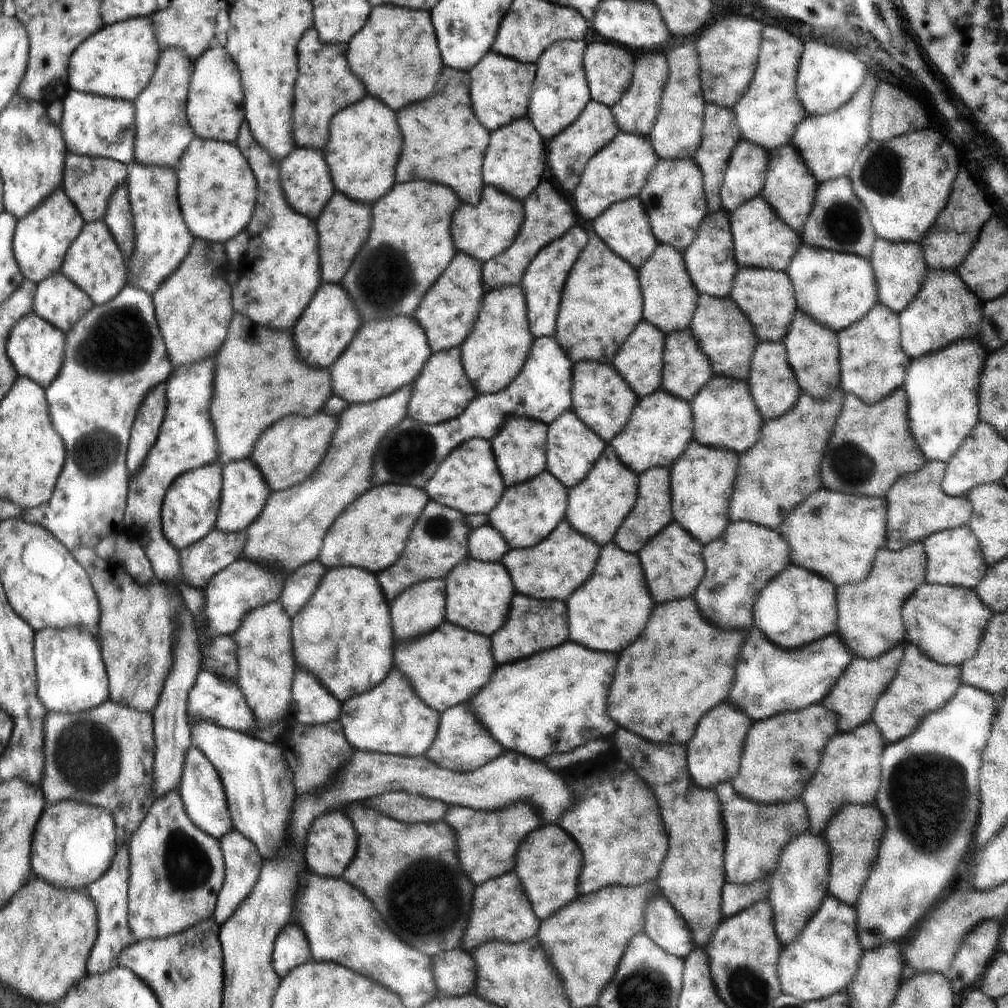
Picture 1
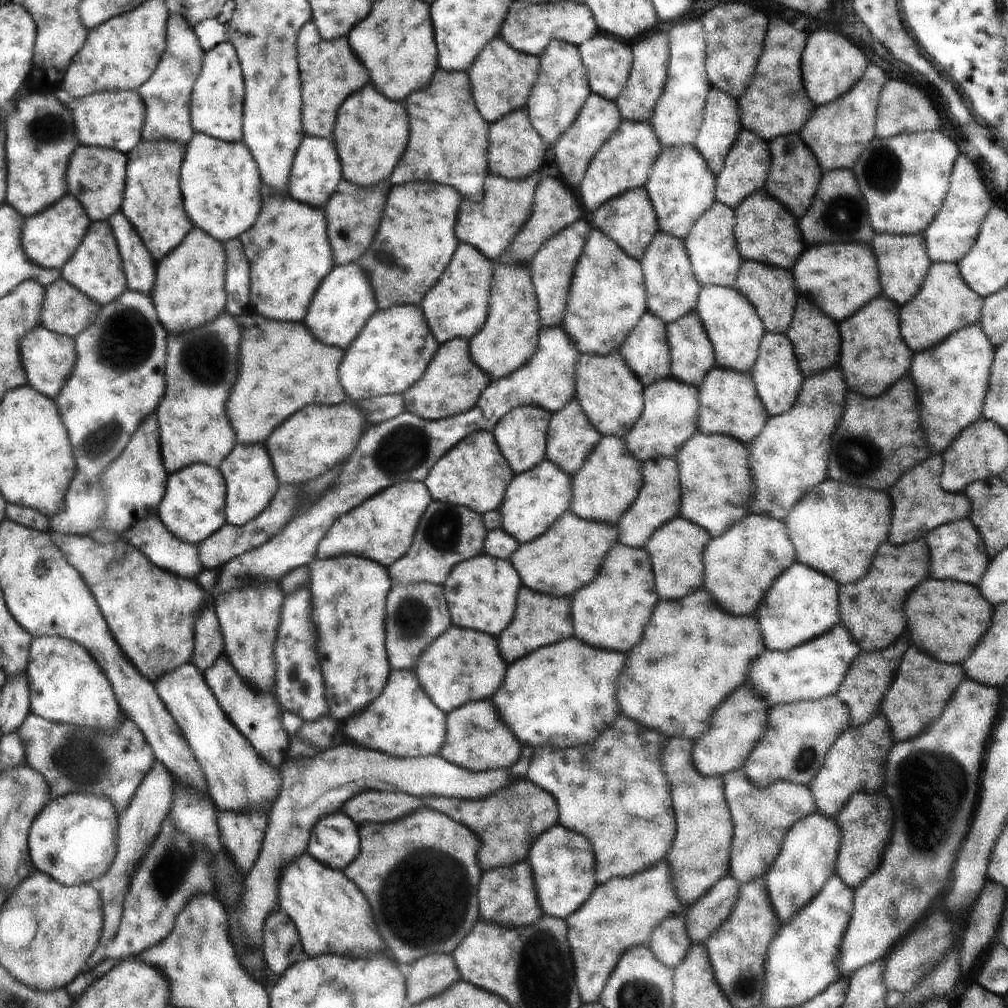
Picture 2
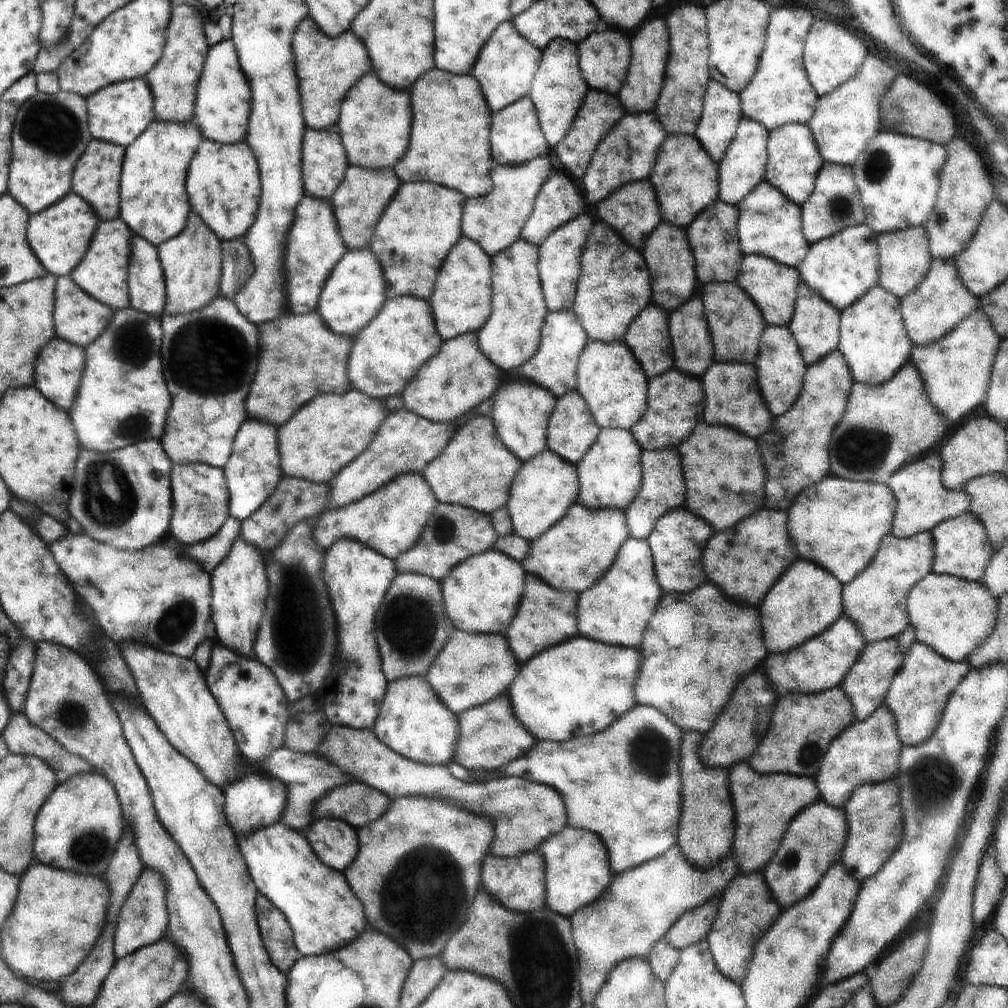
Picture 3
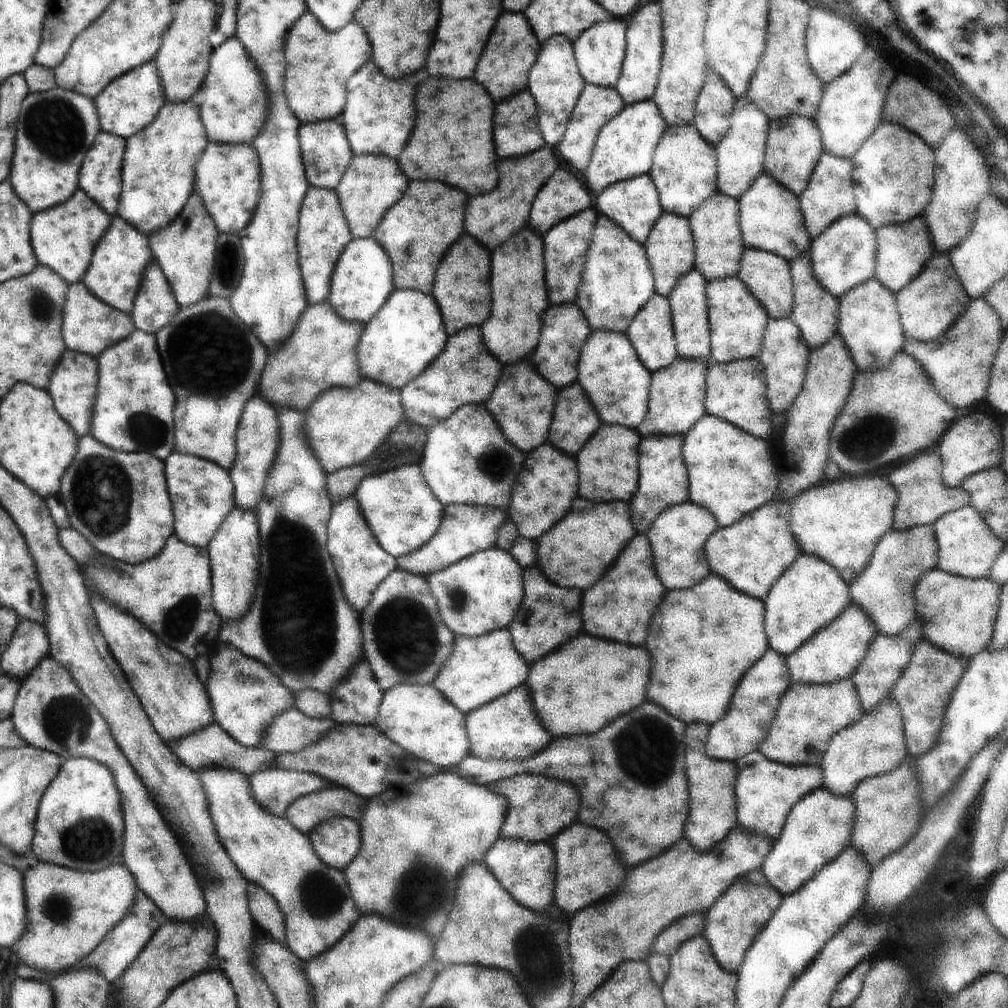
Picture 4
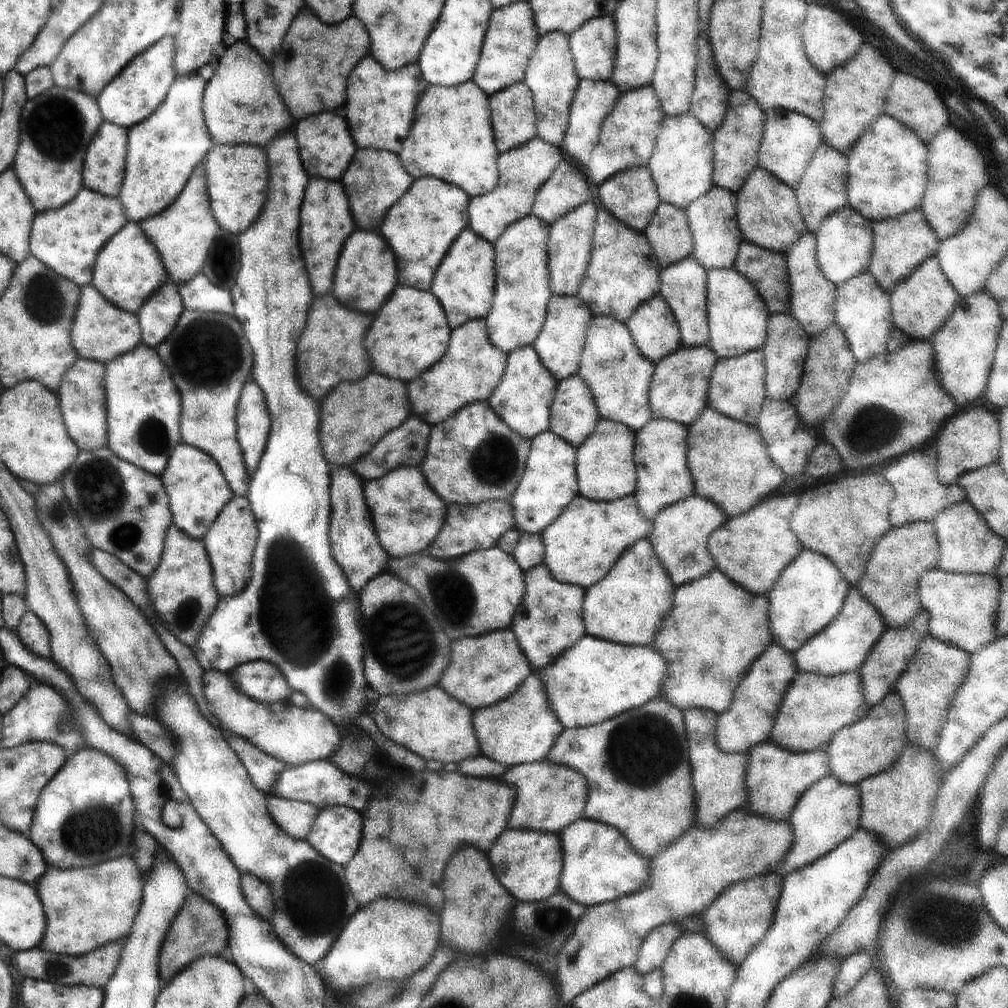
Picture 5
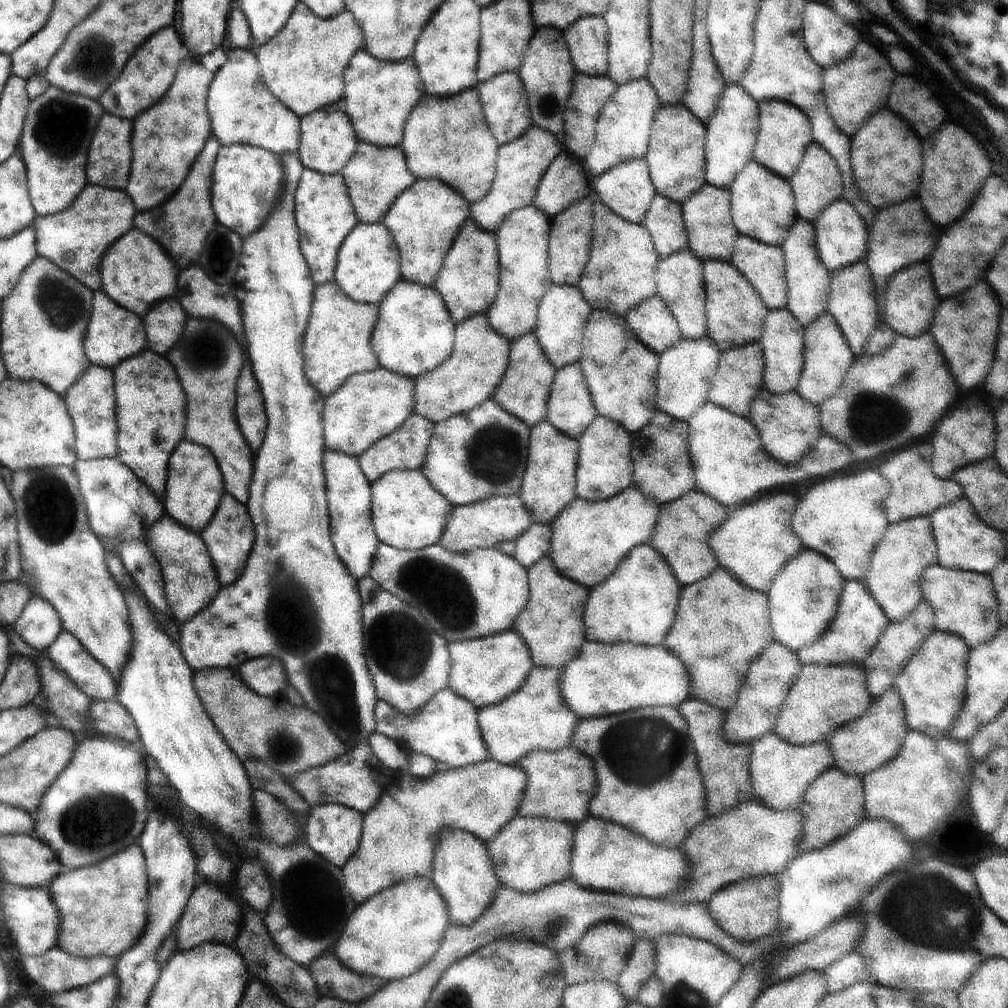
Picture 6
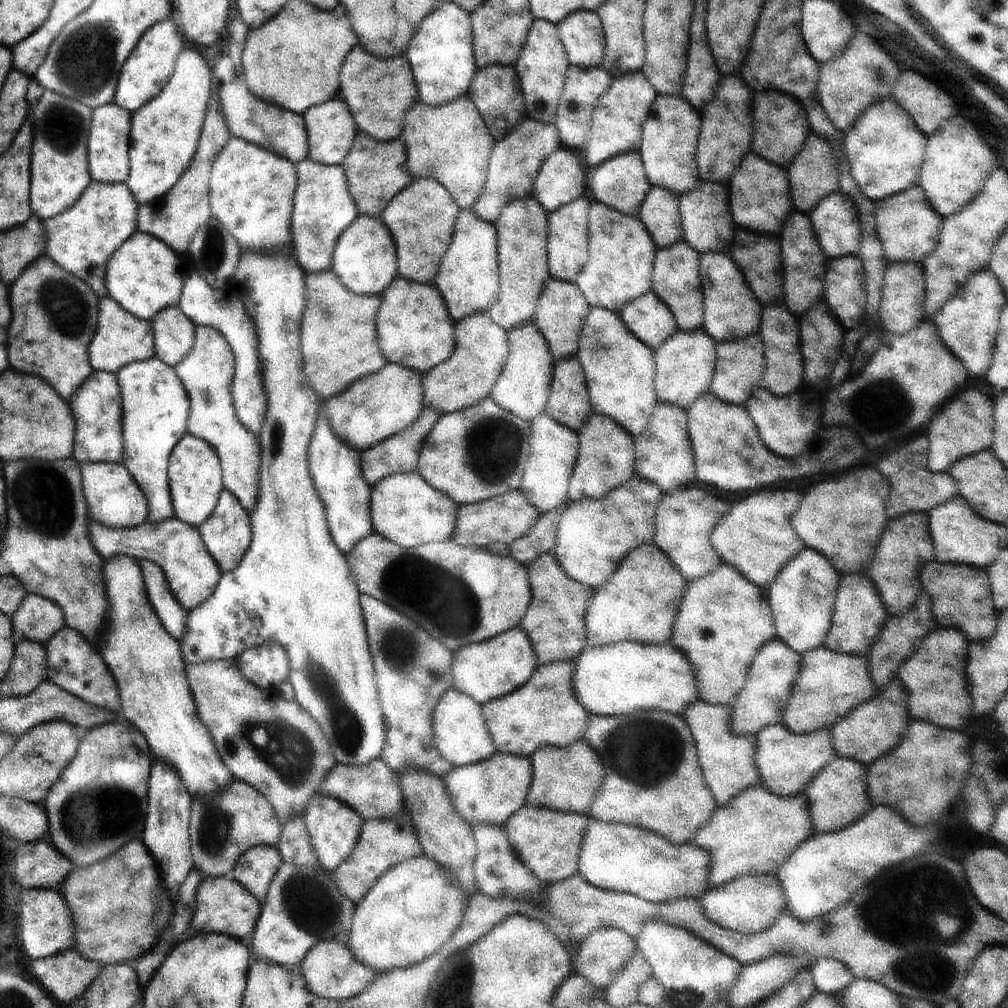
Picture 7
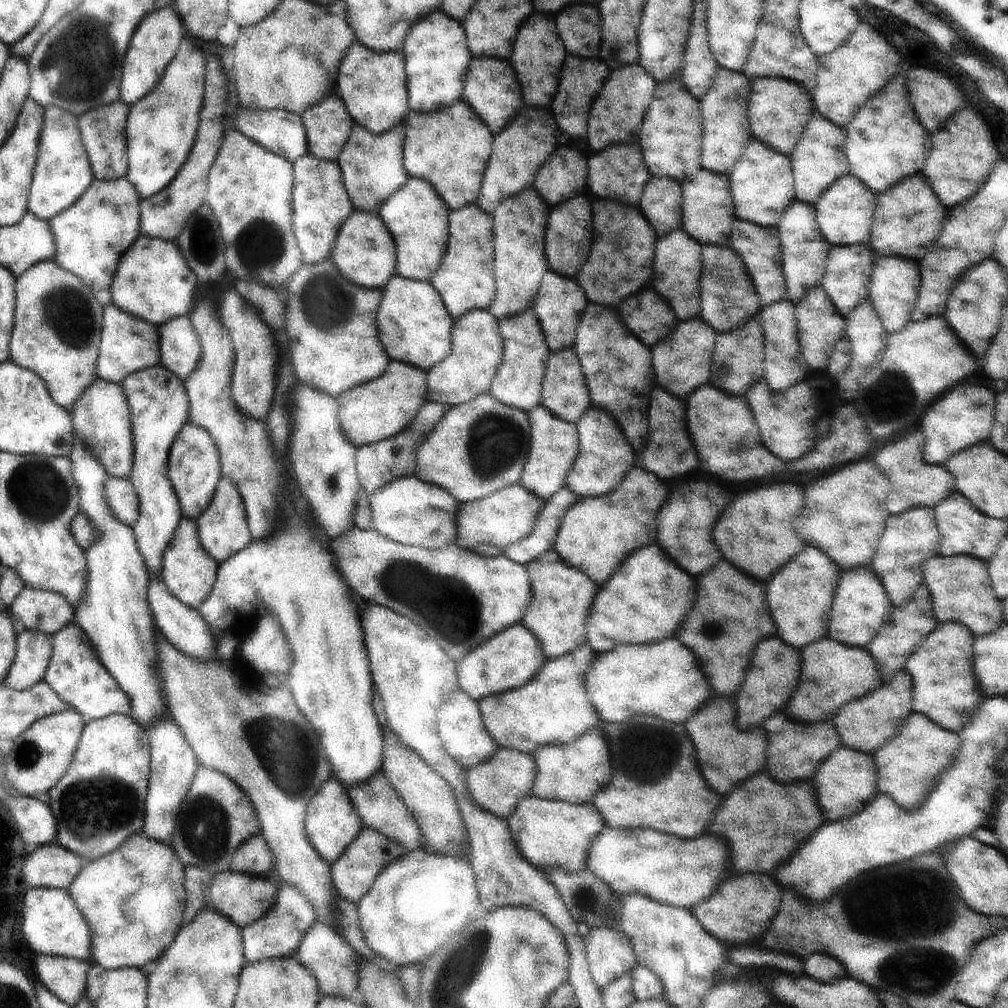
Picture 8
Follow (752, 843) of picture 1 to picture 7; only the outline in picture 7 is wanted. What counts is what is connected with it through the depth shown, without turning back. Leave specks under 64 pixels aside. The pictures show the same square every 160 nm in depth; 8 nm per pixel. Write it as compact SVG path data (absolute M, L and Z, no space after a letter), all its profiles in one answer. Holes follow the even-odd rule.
M770 725L757 735L756 763L762 786L781 797L802 795L812 780L837 757L833 737L829 730L817 730L805 735L794 734L784 725Z

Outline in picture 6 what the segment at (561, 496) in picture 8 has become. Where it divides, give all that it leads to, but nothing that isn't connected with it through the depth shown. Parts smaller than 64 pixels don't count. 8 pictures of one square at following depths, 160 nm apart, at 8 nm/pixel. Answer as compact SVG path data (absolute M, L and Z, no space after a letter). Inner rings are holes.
M533 523L518 537L513 555L527 569L548 554L551 537L551 525Z

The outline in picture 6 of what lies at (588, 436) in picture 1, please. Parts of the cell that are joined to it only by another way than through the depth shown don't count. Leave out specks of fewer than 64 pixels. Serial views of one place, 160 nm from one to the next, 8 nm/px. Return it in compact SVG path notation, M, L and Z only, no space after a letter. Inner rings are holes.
M580 366L558 369L548 402L548 421L559 431L580 438L596 418L596 410Z

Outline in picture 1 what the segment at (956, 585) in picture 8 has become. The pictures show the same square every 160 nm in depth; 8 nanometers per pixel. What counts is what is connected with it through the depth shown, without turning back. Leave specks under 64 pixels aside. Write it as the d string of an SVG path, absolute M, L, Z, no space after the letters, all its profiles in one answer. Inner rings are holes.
M927 582L918 594L914 594L914 598L909 599L906 610L901 610L901 613L906 614L905 626L909 629L910 643L943 665L962 666L976 656L992 616L989 607L978 598L976 590Z

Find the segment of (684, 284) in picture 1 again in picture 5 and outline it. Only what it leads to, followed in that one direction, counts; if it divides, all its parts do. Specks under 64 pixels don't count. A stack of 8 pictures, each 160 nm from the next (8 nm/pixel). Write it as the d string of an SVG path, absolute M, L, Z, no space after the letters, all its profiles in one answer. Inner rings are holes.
M662 201L662 210L658 210L658 218L654 218L654 226L648 226L644 232L662 268L692 256L694 242L690 229L684 209Z

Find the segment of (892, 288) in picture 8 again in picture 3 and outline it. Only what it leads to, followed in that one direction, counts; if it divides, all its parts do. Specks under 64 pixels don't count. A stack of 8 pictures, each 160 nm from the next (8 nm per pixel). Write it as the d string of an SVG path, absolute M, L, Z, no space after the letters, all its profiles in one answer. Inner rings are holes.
M934 258L932 268L921 286L912 294L901 298L901 314L905 317L906 332L915 345L932 345L952 332L964 318L980 308L978 297L966 290L954 258Z

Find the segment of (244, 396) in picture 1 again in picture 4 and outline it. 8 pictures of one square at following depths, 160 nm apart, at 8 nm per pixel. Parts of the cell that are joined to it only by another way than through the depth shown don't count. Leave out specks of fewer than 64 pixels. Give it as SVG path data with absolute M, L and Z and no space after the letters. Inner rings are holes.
M329 301L308 304L301 314L302 322L294 334L270 354L270 366L262 374L260 394L278 409L307 411L325 390L333 387L354 389L362 380L357 361L357 346L365 325L342 319Z

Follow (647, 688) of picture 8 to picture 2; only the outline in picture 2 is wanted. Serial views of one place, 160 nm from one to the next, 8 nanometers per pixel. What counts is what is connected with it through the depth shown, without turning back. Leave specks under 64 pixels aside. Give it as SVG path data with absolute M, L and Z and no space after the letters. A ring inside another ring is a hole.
M572 636L508 664L501 688L490 700L522 746L590 744L620 714L614 696L624 664L626 654L599 649Z

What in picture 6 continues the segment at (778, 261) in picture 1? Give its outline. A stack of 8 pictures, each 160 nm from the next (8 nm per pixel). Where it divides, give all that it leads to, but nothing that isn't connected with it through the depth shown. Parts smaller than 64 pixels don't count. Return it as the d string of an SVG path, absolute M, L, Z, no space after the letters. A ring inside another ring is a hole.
M750 162L750 166L746 166L742 174L738 174L738 182L734 182L734 186L730 188L733 197L733 222L737 224L740 235L780 247L796 222L797 208L794 208L795 198L790 184L764 166Z

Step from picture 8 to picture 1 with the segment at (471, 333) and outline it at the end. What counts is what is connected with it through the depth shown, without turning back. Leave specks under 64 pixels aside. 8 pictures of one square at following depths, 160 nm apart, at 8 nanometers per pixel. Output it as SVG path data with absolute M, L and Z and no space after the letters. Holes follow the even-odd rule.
M461 349L433 353L426 361L420 376L414 380L412 394L408 406L408 416L416 422L437 425L460 417L477 396L473 383L469 381L468 375L465 373Z

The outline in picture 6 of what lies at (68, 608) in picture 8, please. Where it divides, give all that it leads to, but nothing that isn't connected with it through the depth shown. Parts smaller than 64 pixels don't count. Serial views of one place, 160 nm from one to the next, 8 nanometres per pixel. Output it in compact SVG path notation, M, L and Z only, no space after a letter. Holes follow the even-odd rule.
M34 595L13 627L30 646L43 653L54 647L66 630L56 607L49 600L37 595Z

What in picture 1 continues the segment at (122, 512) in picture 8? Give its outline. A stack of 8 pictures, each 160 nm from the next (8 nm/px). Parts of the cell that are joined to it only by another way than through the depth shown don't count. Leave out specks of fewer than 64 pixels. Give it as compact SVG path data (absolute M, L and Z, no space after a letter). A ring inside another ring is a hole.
M162 383L149 392L132 430L133 437L129 448L129 467L132 480L149 457L150 452L153 451L161 432L161 426L165 422L166 413L168 413L167 394L165 393L165 383Z

